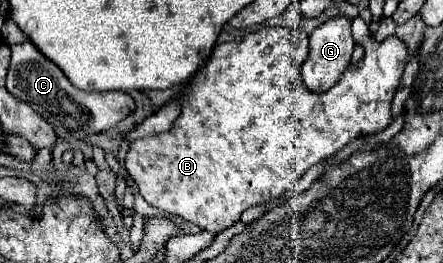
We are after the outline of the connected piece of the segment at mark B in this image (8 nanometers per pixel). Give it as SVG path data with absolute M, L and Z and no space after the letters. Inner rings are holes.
M356 17L352 20L352 35L356 43L365 47L365 55L363 59L357 63L357 65L349 65L341 79L337 81L337 85L333 85L331 89L327 89L325 93L313 93L305 87L303 79L301 79L301 67L307 59L307 53L309 53L309 39L308 34L303 29L293 29L293 27L263 27L261 31L255 31L255 33L249 33L243 41L229 41L229 43L223 43L223 45L217 45L209 57L209 61L203 65L203 69L197 71L197 75L191 79L191 93L187 97L187 101L183 103L181 107L181 115L179 119L173 123L173 127L167 131L167 133L161 133L161 135L151 135L151 137L143 137L139 141L133 141L129 145L129 151L127 151L127 157L125 157L125 167L129 171L129 175L137 181L137 187L139 187L139 193L143 195L143 199L157 207L157 209L163 209L171 215L177 215L181 217L185 223L191 223L191 225L197 225L199 229L203 231L209 231L209 233L219 233L227 227L231 227L233 223L237 223L241 219L241 213L257 203L265 203L269 199L275 199L279 197L283 191L289 191L293 189L293 185L305 175L305 171L335 155L339 149L343 149L349 141L357 139L357 137L363 137L363 135L373 135L373 133L379 133L383 131L391 121L393 121L393 113L391 113L391 101L393 101L393 95L399 87L399 81L401 81L401 75L403 75L403 69L405 69L405 63L407 63L407 45L403 39L399 39L397 35L389 35L387 39L383 41L373 41L369 26L361 19Z

